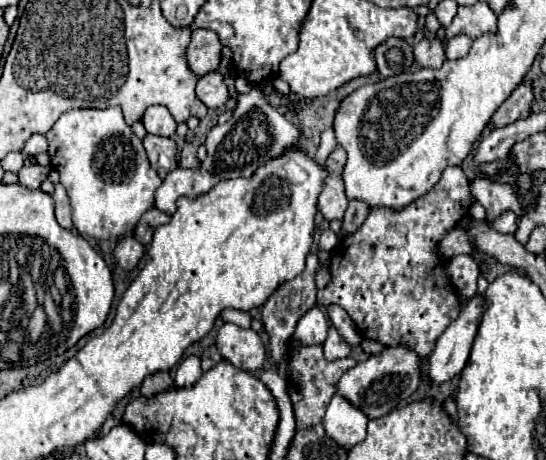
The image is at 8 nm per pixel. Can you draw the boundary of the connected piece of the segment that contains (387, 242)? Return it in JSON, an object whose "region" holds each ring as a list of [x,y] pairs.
{"region":[[[448,166],[442,172],[440,182],[426,196],[414,200],[402,212],[392,212],[386,208],[372,210],[360,230],[340,240],[338,246],[330,252],[332,282],[326,288],[318,290],[318,302],[322,306],[342,306],[356,324],[356,330],[362,338],[376,340],[384,346],[396,346],[404,342],[422,358],[428,358],[440,334],[448,328],[452,320],[456,320],[462,308],[446,272],[448,260],[438,254],[438,244],[450,230],[456,228],[456,224],[460,224],[464,216],[468,216],[470,204],[468,178],[464,176],[460,166]]]}

